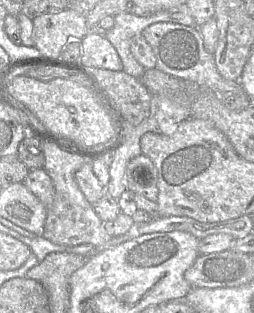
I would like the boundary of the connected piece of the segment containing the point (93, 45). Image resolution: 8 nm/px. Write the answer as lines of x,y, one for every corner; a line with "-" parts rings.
92,30
82,39
81,45
81,62
87,67
111,71
123,70
123,64
117,51
105,37
104,33
99,32
99,30

